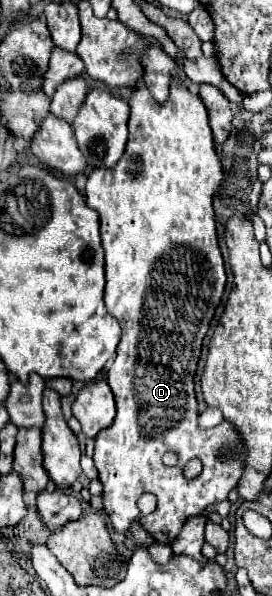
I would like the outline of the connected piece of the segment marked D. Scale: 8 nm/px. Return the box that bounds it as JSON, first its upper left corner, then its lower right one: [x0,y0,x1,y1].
[85,81,245,545]

